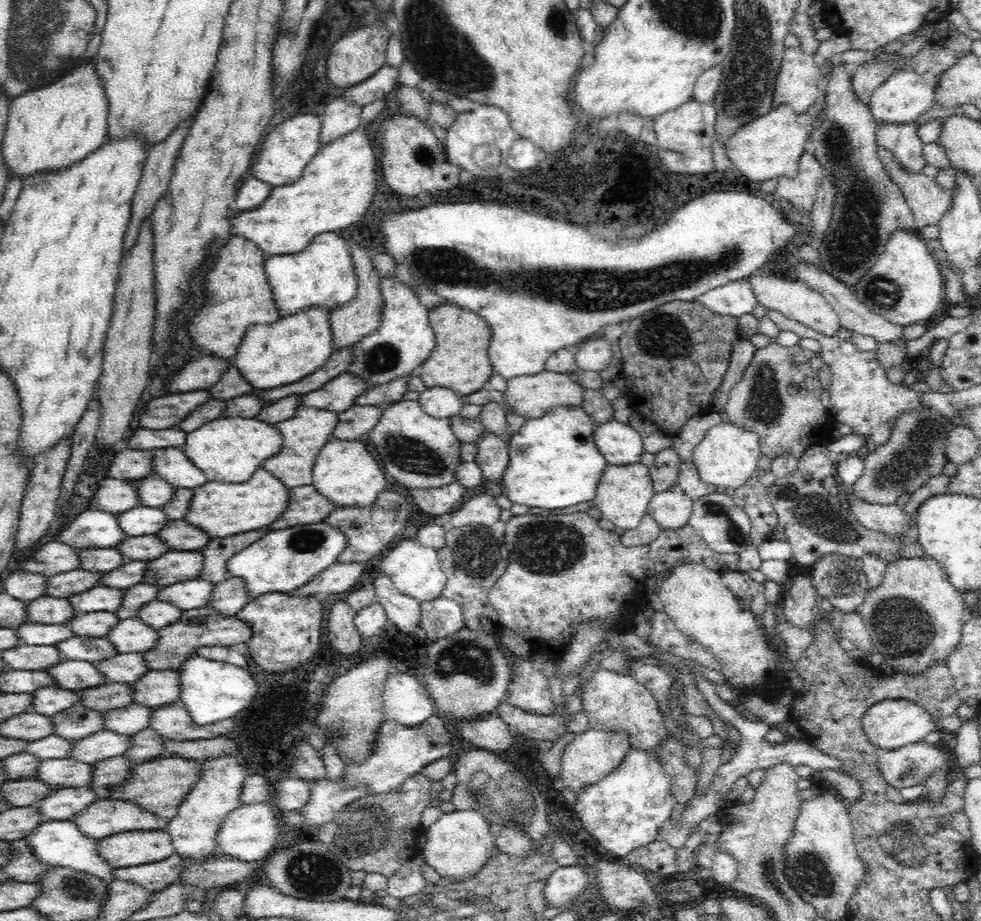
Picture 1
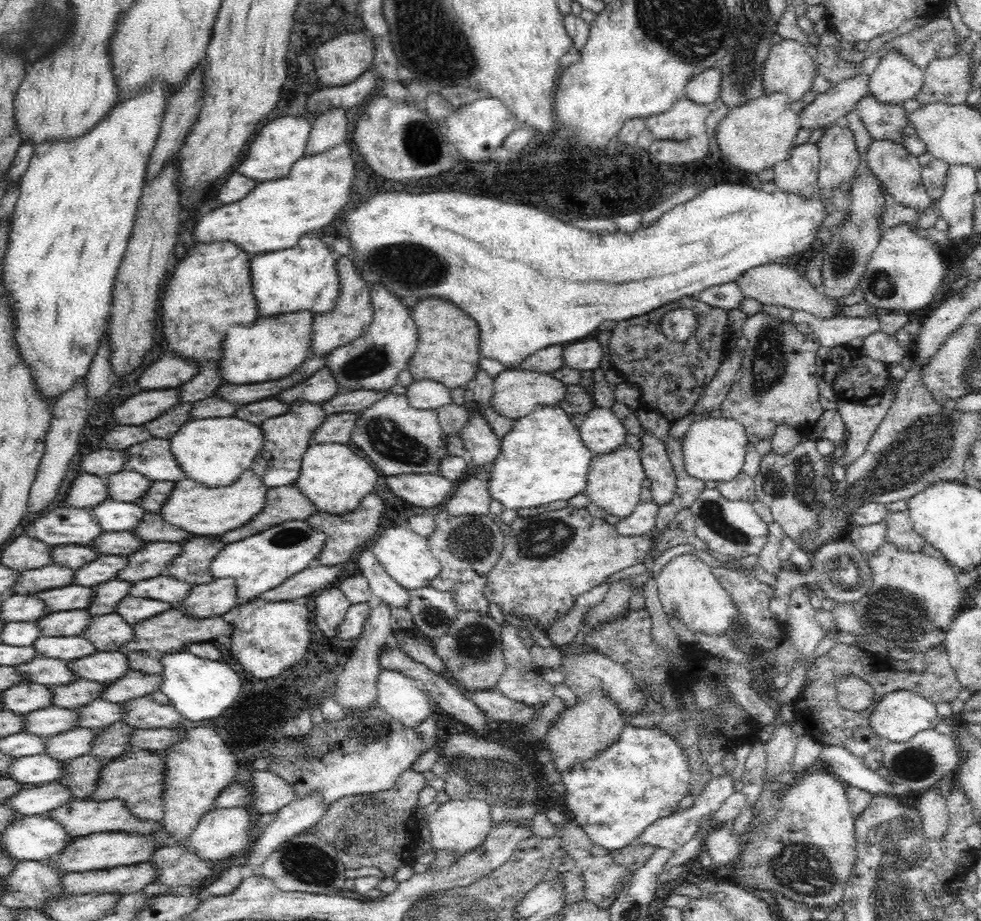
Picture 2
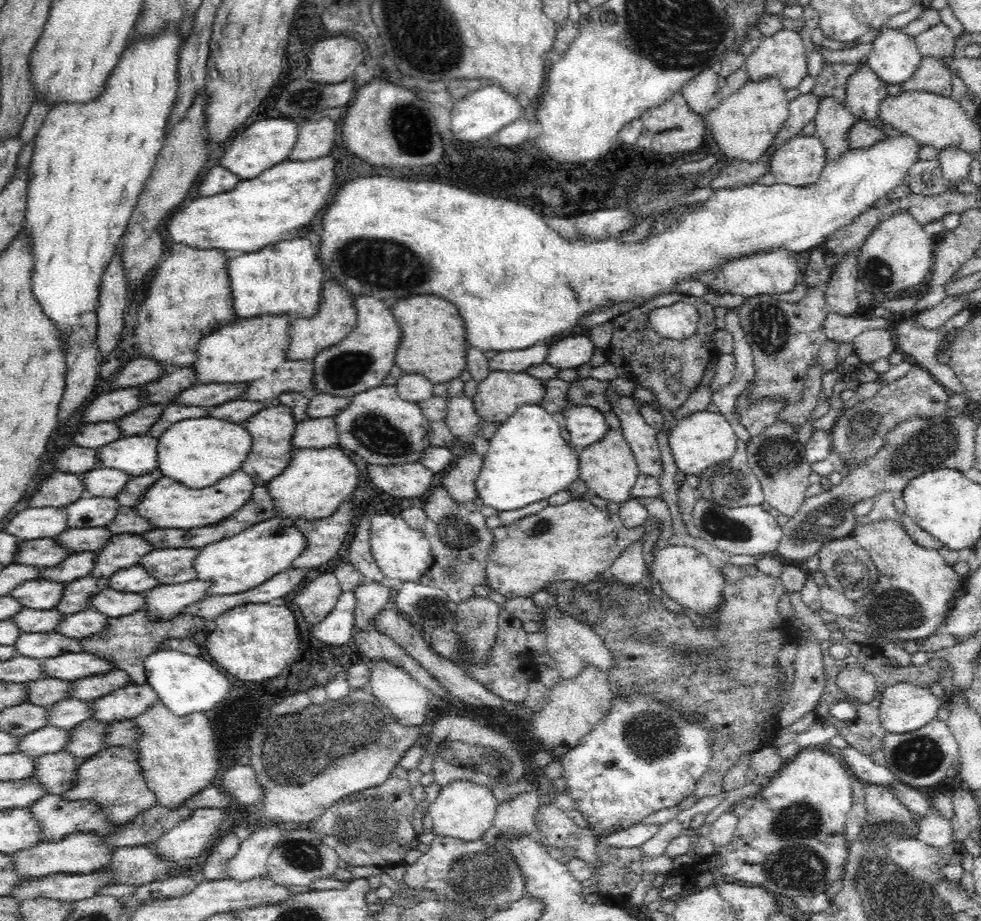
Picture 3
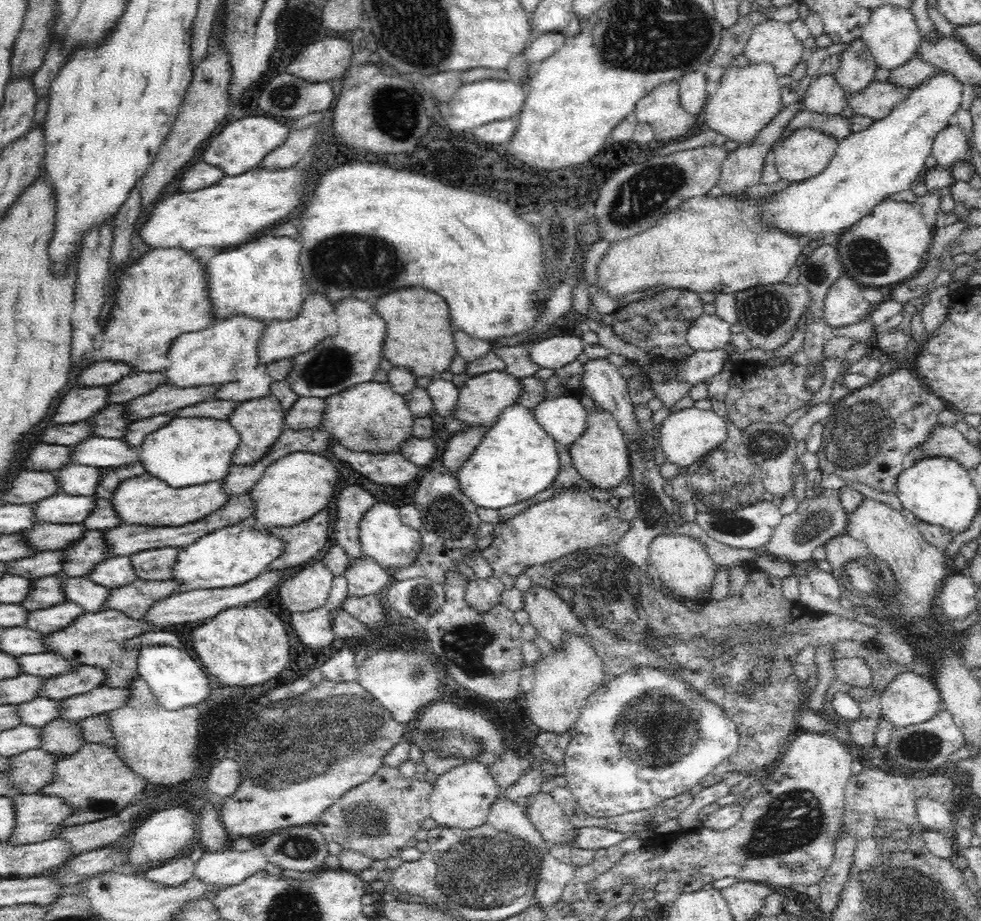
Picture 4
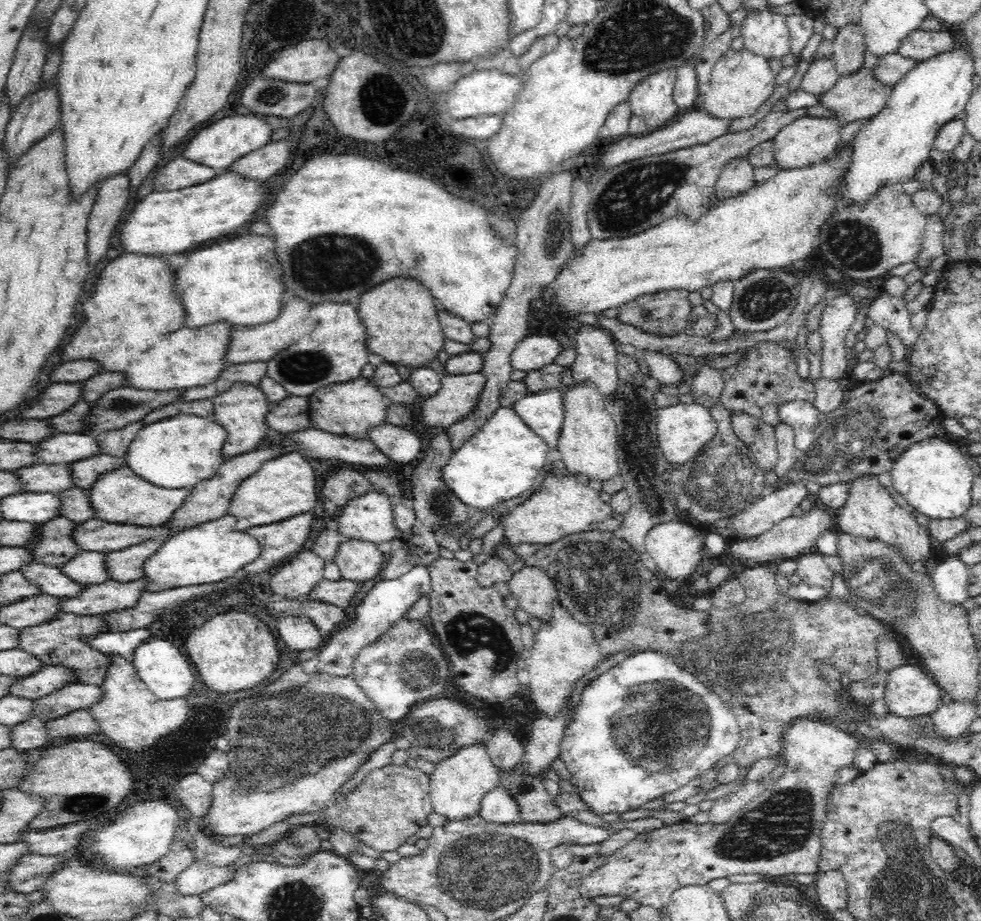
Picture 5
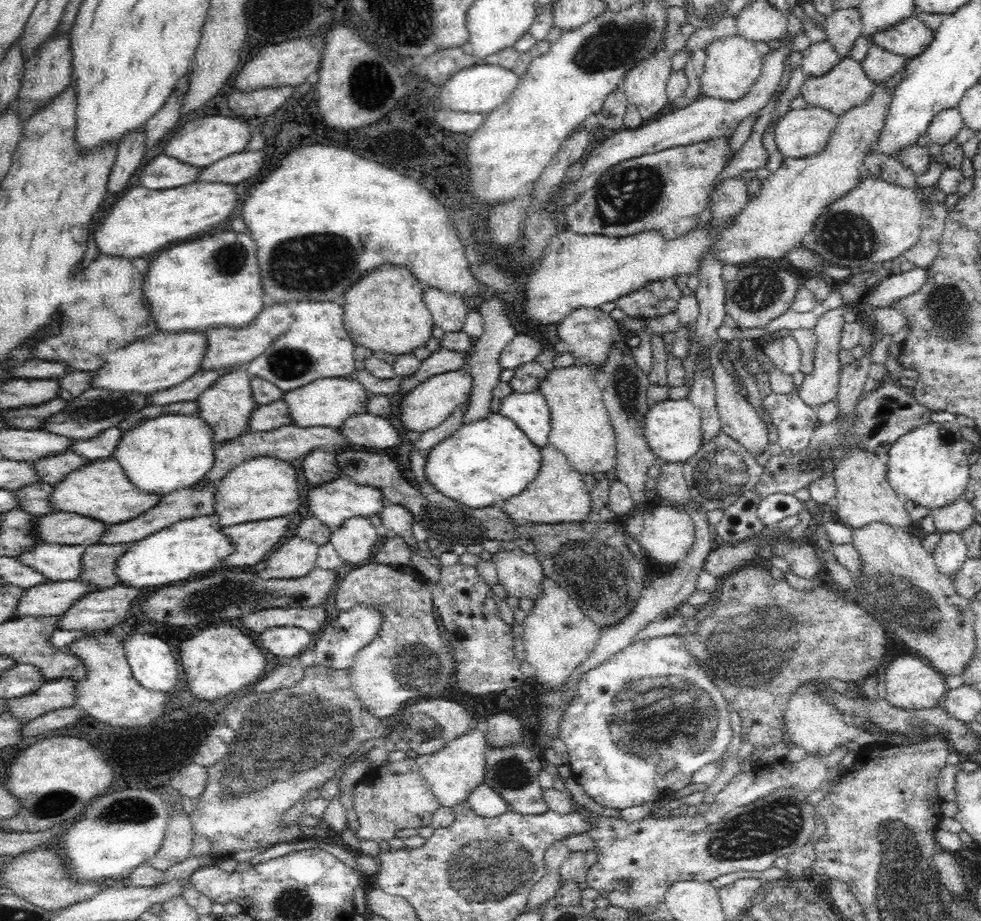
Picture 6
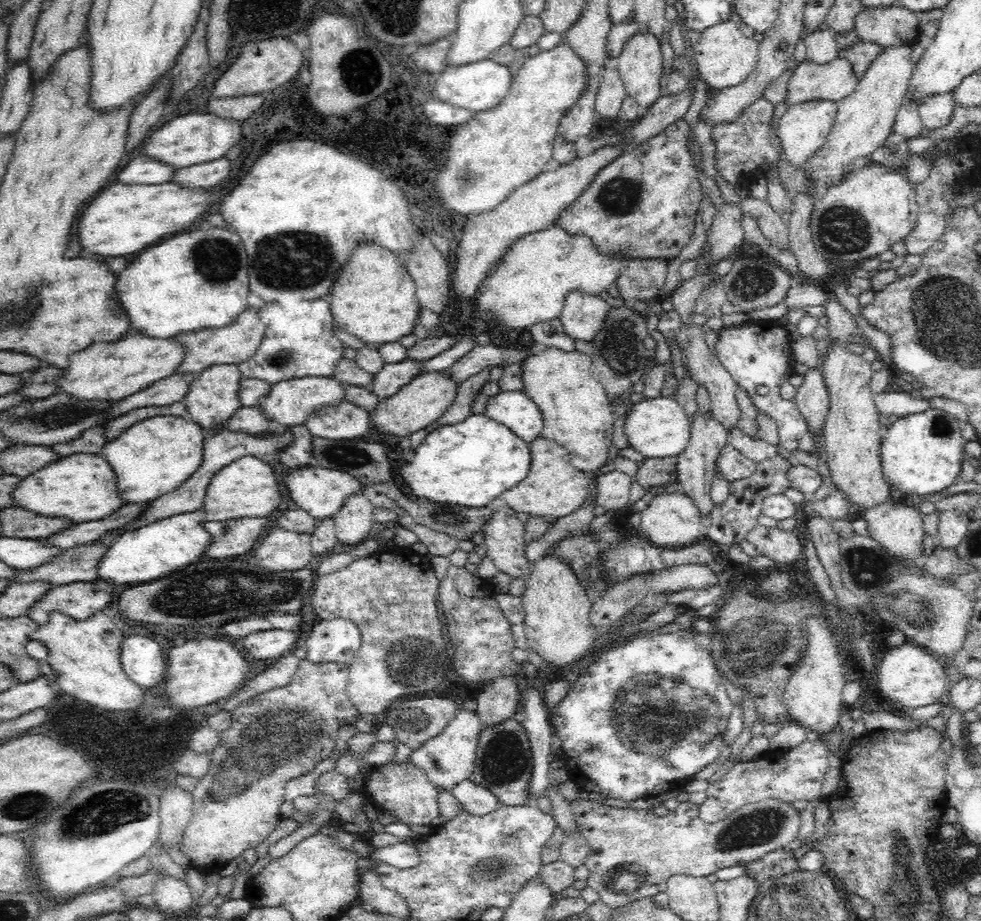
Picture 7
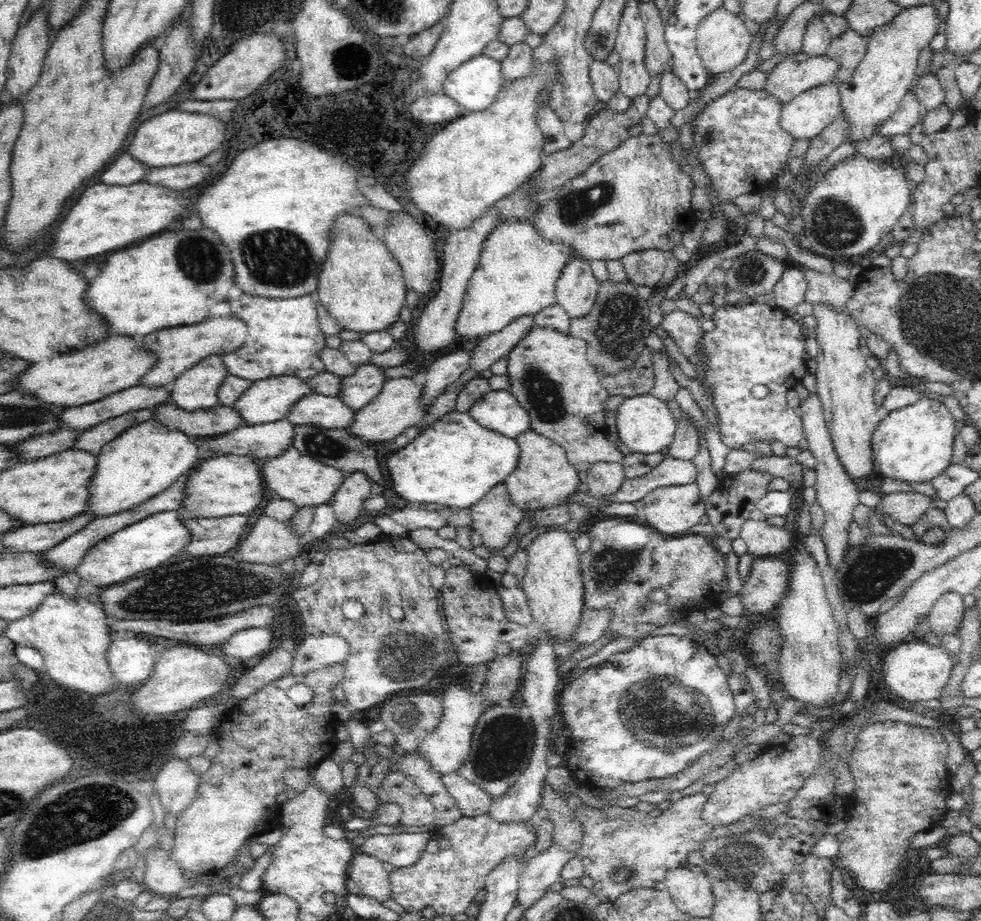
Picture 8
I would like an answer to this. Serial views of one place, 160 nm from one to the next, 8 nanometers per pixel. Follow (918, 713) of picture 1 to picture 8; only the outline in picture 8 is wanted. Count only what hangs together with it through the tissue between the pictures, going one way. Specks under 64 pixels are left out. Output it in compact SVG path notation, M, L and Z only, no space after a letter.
M921 638L902 642L881 656L878 662L882 664L884 682L888 688L906 702L917 704L920 700L940 699L942 692L951 677L955 659L950 652L940 645L928 645Z

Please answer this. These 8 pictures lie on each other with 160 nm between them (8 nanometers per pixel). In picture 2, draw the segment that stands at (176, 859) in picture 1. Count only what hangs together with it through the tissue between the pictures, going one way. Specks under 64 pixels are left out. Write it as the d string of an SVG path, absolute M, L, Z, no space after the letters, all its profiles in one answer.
M147 863L117 866L110 869L64 873L61 883L64 894L122 894L129 895L155 882L155 868Z

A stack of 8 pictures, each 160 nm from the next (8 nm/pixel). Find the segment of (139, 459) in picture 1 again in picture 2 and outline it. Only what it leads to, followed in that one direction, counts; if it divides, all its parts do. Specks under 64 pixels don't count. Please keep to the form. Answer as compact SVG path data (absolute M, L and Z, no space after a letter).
M108 448L94 450L83 455L80 462L80 472L106 477L114 472L126 469L126 459L123 450Z

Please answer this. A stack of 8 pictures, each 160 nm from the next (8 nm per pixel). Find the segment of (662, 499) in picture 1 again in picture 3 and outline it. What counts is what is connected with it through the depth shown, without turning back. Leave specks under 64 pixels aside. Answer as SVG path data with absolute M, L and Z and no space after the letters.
M612 388L605 395L611 412L621 422L622 434L637 460L637 468L641 474L655 476L657 479L662 472L662 461L656 430L640 415L639 407L634 405L632 396L622 397Z

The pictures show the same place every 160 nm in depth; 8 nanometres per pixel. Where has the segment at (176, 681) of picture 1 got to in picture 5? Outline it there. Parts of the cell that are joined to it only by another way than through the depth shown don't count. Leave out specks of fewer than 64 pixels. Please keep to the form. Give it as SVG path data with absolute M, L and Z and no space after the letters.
M44 665L32 673L32 676L16 681L16 686L12 686L10 695L34 701L74 682L78 681L74 679L74 674L69 668L64 668L62 665Z

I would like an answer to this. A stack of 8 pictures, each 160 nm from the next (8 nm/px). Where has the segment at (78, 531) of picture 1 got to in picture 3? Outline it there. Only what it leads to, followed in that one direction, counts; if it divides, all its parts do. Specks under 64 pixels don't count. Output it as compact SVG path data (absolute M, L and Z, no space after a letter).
M26 507L1 524L1 530L20 540L54 538L68 527L72 526L68 526L65 512L54 507Z

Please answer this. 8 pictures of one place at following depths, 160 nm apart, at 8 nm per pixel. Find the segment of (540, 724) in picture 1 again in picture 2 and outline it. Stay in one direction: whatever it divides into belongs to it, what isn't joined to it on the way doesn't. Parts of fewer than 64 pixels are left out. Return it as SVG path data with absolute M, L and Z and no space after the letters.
M459 688L459 692L466 699L474 701L476 707L480 708L482 713L491 721L512 722L518 725L529 726L539 711L536 706L510 700L510 698L501 694L498 689L467 692Z

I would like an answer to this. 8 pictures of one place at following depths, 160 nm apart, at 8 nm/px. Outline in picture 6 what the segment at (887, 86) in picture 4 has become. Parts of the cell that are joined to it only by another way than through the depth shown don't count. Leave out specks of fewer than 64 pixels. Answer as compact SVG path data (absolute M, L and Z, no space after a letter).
M848 56L840 59L824 76L812 77L806 74L800 94L810 106L830 109L836 116L840 116L850 108L863 105L871 97L876 85L874 80L866 76L861 62Z

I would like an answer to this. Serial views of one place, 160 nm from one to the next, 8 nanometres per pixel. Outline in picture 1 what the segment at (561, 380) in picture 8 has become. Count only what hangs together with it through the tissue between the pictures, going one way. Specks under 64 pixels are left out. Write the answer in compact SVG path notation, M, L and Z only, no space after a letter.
M640 461L627 465L606 465L603 468L600 480L596 485L596 494L593 502L602 512L603 518L615 524L615 531L621 535L628 529L634 529L639 525L650 500L654 498L653 482L649 467Z

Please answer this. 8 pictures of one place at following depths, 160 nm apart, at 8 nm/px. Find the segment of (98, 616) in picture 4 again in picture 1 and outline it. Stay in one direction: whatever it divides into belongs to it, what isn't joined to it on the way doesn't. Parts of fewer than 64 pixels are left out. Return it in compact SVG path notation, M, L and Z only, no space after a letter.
M208 605L193 608L179 616L177 621L159 628L158 642L143 652L144 662L152 670L166 670L179 668L189 656L196 655L199 646L225 646L235 647L246 642L251 637L251 628L236 616L222 616L215 608Z

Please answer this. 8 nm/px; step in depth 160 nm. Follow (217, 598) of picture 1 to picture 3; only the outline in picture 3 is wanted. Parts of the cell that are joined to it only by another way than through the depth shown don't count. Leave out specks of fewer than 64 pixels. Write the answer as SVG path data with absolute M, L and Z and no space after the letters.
M191 580L180 584L161 584L143 592L143 610L152 620L168 620L180 615L183 608L206 598L211 582Z

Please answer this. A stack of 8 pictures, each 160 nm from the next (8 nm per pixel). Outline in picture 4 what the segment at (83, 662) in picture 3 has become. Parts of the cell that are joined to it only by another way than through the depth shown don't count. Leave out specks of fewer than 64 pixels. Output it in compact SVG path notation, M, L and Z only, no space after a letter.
M53 652L23 654L15 659L22 673L42 679L64 676L76 665L80 665L68 662L63 656Z

